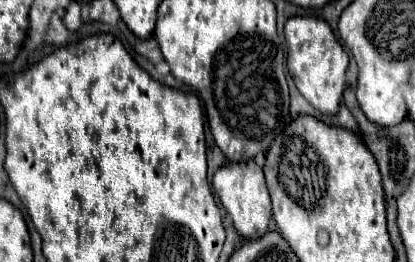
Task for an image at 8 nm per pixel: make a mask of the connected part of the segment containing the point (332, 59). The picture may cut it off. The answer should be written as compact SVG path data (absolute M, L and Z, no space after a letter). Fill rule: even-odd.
M292 16L286 22L284 34L288 42L288 70L294 78L296 88L316 110L334 116L340 108L340 100L344 92L348 54L336 42L326 20L314 16Z

